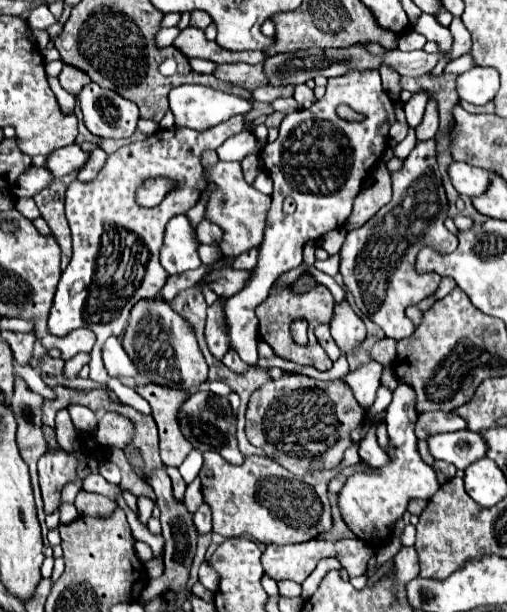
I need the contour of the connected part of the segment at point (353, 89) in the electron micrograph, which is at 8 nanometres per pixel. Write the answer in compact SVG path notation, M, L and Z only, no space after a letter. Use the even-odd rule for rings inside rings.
M367 69L367 71L347 71L345 75L339 77L329 77L327 79L327 93L323 95L323 99L319 99L317 103L313 103L309 109L299 109L295 113L285 115L281 127L279 127L279 137L273 143L267 143L261 151L261 161L263 161L263 169L265 173L271 175L273 179L273 205L267 217L267 229L265 229L265 239L259 245L259 263L253 269L253 277L251 281L233 297L227 299L225 303L225 317L227 317L227 327L229 327L229 345L239 353L239 357L253 365L257 363L259 355L257 355L257 317L255 317L255 305L259 305L261 301L265 301L269 289L273 287L275 279L293 269L299 267L303 263L303 247L307 241L317 241L321 239L327 231L333 231L337 227L341 227L347 217L353 211L353 201L361 191L361 183L363 179L371 173L373 165L381 159L383 151L387 149L387 135L389 135L389 127L395 121L395 113L393 113L393 101L389 99L389 95L383 91L381 87L381 77L375 69ZM339 105L349 105L353 111L363 115L363 121L345 121L337 115L337 107ZM285 197L293 197L297 211L293 215L285 215L281 211L281 203Z

